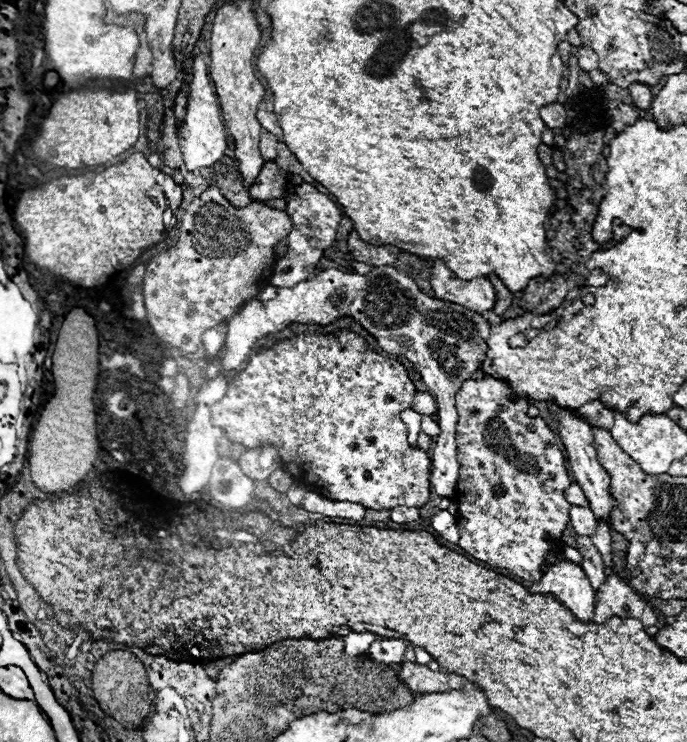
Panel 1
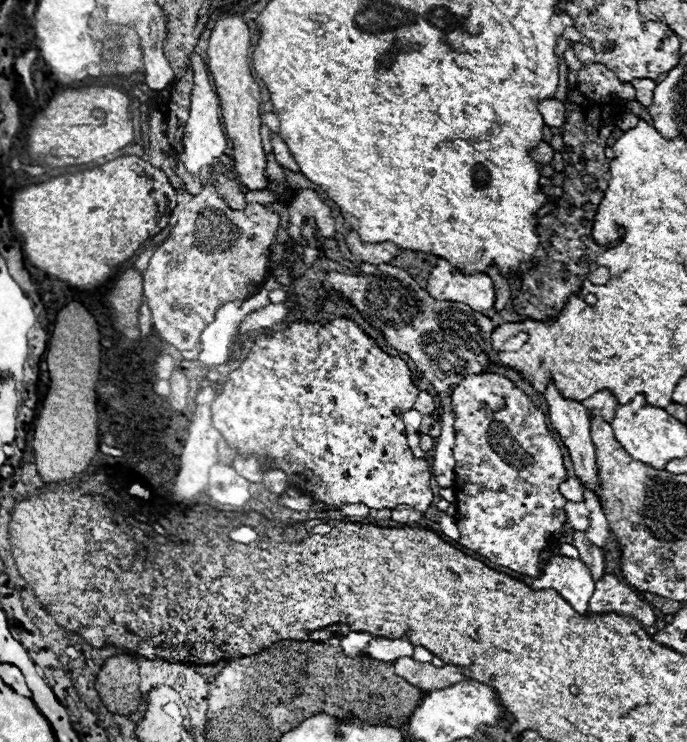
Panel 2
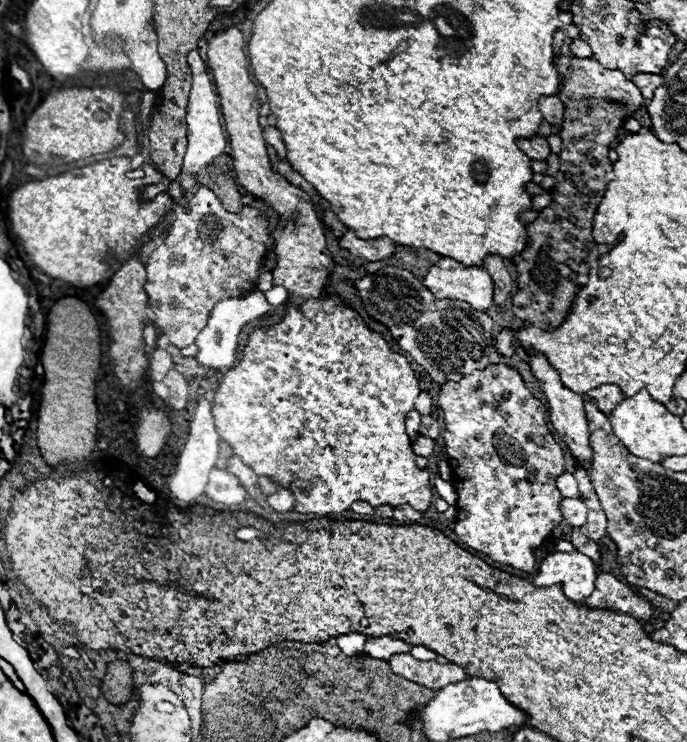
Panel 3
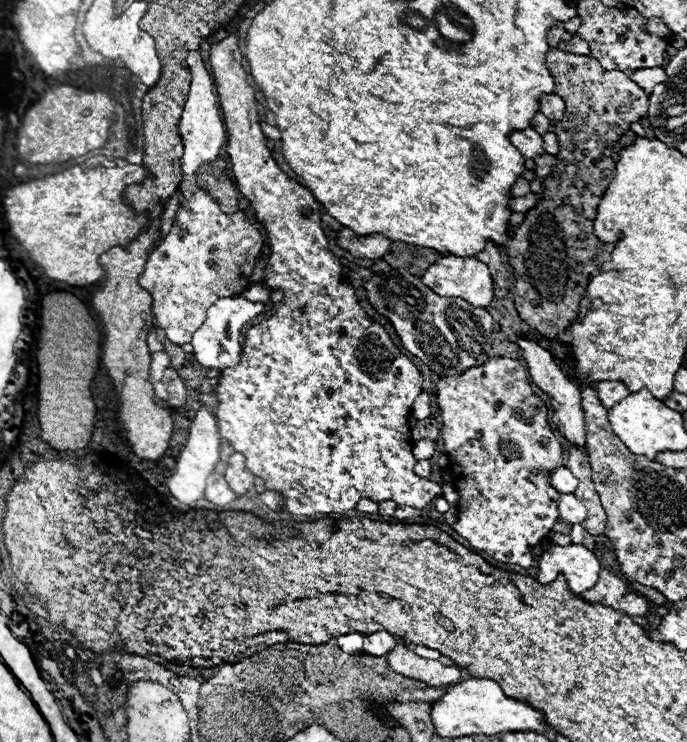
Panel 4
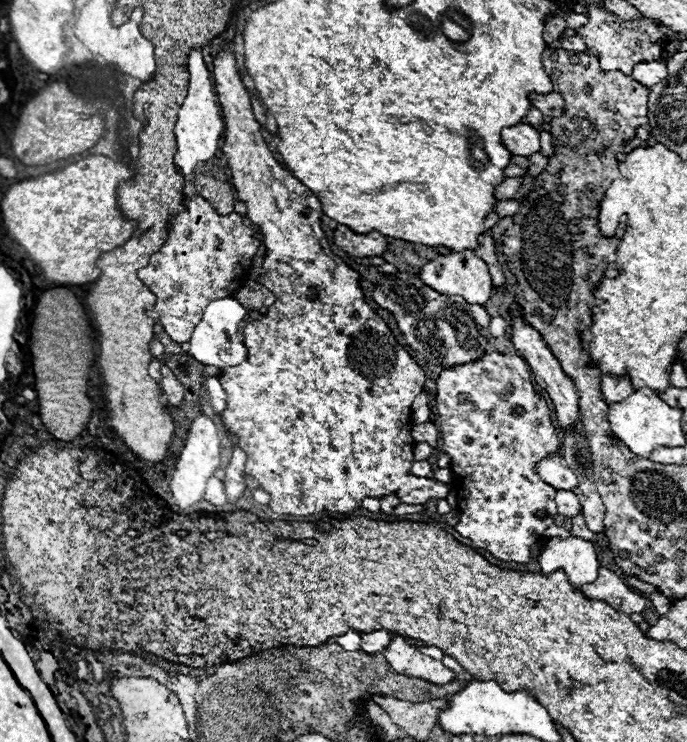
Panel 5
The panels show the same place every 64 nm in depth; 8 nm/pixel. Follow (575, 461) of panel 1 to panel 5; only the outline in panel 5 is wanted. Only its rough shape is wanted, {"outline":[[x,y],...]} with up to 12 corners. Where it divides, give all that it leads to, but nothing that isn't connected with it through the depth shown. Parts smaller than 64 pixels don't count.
{"outline":[[510,308],[510,340],[552,398],[560,428],[580,422],[574,382],[538,330]]}

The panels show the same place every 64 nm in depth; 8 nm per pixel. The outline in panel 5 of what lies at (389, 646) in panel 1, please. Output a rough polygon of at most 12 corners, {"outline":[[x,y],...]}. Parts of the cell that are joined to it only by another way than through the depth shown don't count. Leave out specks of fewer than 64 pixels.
{"outline":[[388,630],[360,634],[360,648],[368,654],[384,652]]}

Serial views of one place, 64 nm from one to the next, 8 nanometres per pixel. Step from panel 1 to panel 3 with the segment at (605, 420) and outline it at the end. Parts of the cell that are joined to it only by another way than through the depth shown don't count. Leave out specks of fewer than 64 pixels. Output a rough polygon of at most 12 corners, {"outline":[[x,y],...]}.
{"outline":[[602,384],[588,396],[606,416],[624,400],[620,386]]}

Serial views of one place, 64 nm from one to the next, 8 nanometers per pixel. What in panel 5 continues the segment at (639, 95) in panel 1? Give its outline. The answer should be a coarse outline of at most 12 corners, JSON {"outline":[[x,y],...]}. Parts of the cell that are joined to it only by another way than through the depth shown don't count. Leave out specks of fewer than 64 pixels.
{"outline":[[666,60],[634,66],[632,78],[648,88],[668,76]]}

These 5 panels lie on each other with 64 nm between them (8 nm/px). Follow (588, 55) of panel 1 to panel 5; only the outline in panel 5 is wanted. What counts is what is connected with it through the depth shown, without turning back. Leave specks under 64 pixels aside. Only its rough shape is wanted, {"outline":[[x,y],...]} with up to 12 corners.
{"outline":[[580,36],[560,40],[564,50],[586,52],[586,44]]}

